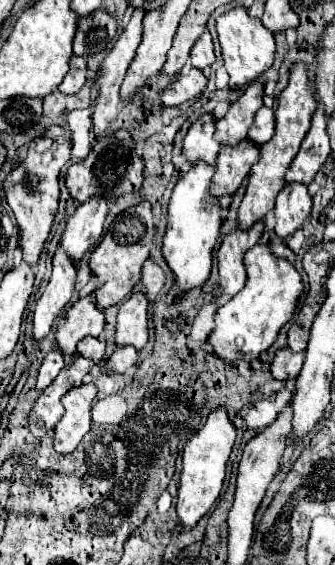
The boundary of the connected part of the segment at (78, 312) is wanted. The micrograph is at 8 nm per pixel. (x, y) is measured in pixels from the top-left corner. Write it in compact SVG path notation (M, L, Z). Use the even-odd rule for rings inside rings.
M94 293L78 299L62 317L56 329L56 341L64 355L76 351L78 341L86 335L100 335L104 329L104 311L96 307Z

